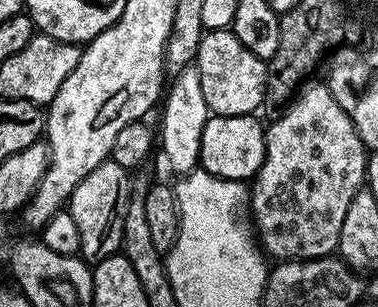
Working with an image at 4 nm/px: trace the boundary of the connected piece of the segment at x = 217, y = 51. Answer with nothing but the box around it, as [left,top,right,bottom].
[194,28,266,117]

